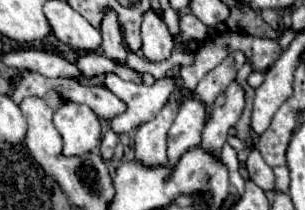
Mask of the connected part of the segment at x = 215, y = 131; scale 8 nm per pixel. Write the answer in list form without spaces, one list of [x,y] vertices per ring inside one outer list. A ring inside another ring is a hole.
[[[231,82],[229,88],[225,90],[225,104],[221,108],[213,108],[211,120],[207,122],[205,130],[203,130],[203,140],[201,146],[213,154],[219,154],[225,140],[227,140],[227,132],[229,128],[233,128],[243,112],[245,106],[245,92],[241,88],[239,82]]]

